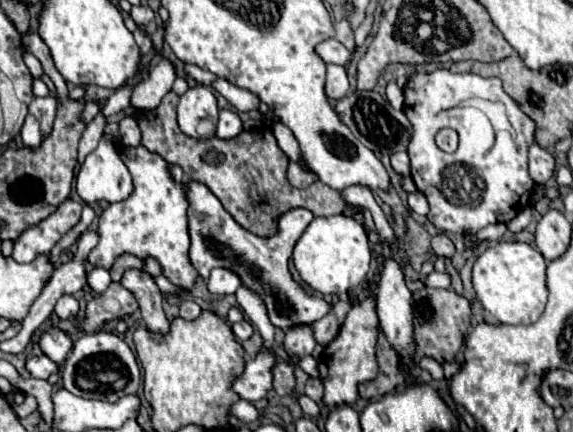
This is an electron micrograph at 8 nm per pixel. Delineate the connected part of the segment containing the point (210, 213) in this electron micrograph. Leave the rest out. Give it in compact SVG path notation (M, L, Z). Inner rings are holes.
M196 180L186 182L186 200L188 200L188 230L190 230L190 262L202 278L208 278L214 268L226 268L238 274L242 286L260 296L266 304L268 318L272 326L288 330L296 326L312 326L316 320L330 314L332 304L320 296L308 294L290 274L288 262L292 258L294 244L312 222L312 212L304 208L294 208L284 213L278 220L278 234L262 238L242 228L220 204L220 200Z

